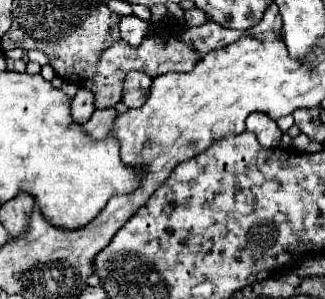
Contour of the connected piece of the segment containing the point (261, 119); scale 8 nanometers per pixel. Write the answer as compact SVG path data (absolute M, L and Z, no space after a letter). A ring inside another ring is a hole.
M252 113L246 119L246 129L252 131L258 137L260 145L266 145L266 147L276 147L282 139L282 131L276 125L276 121L266 117L264 113Z

